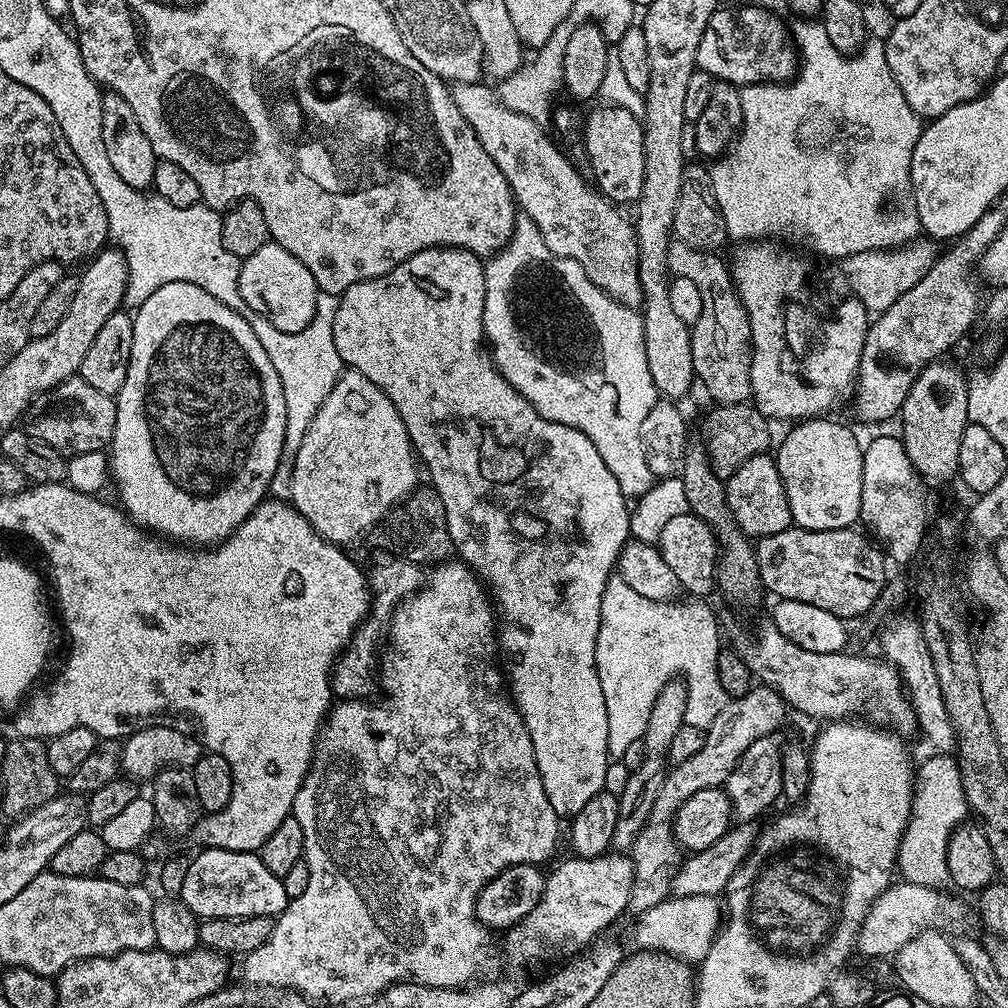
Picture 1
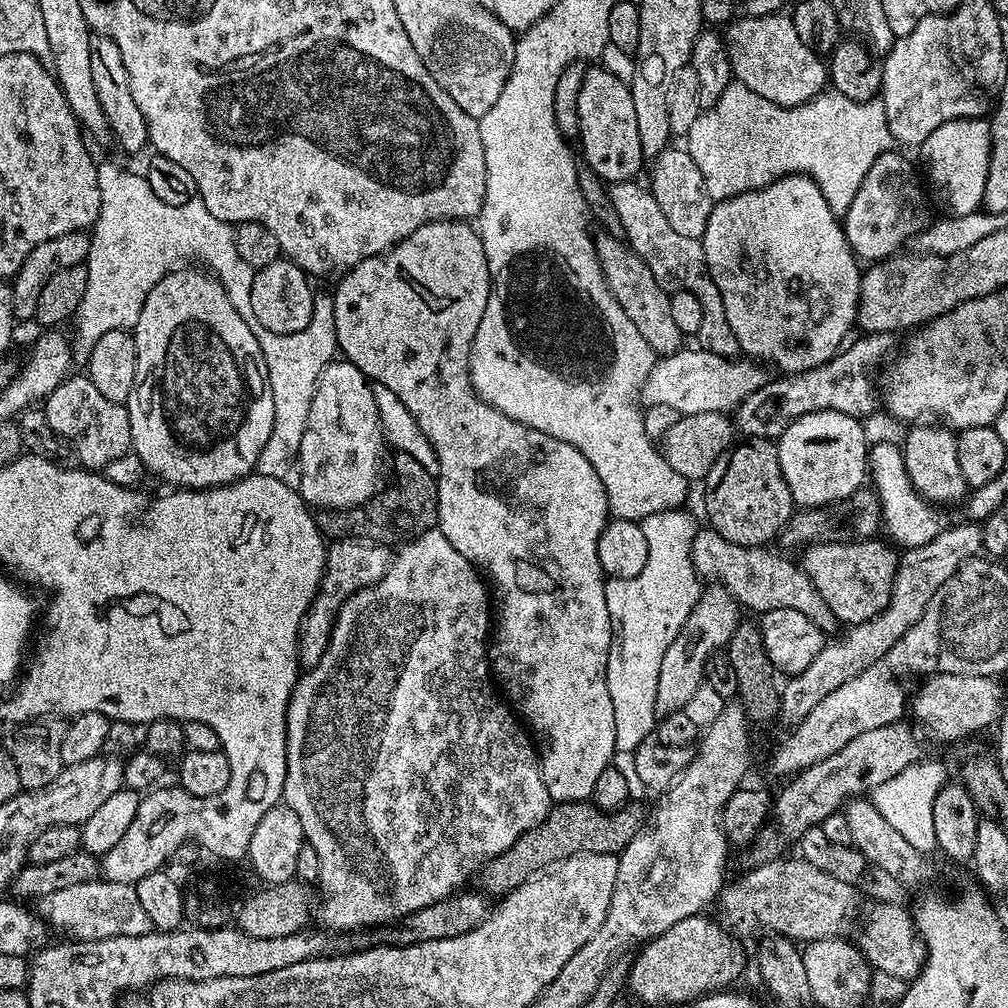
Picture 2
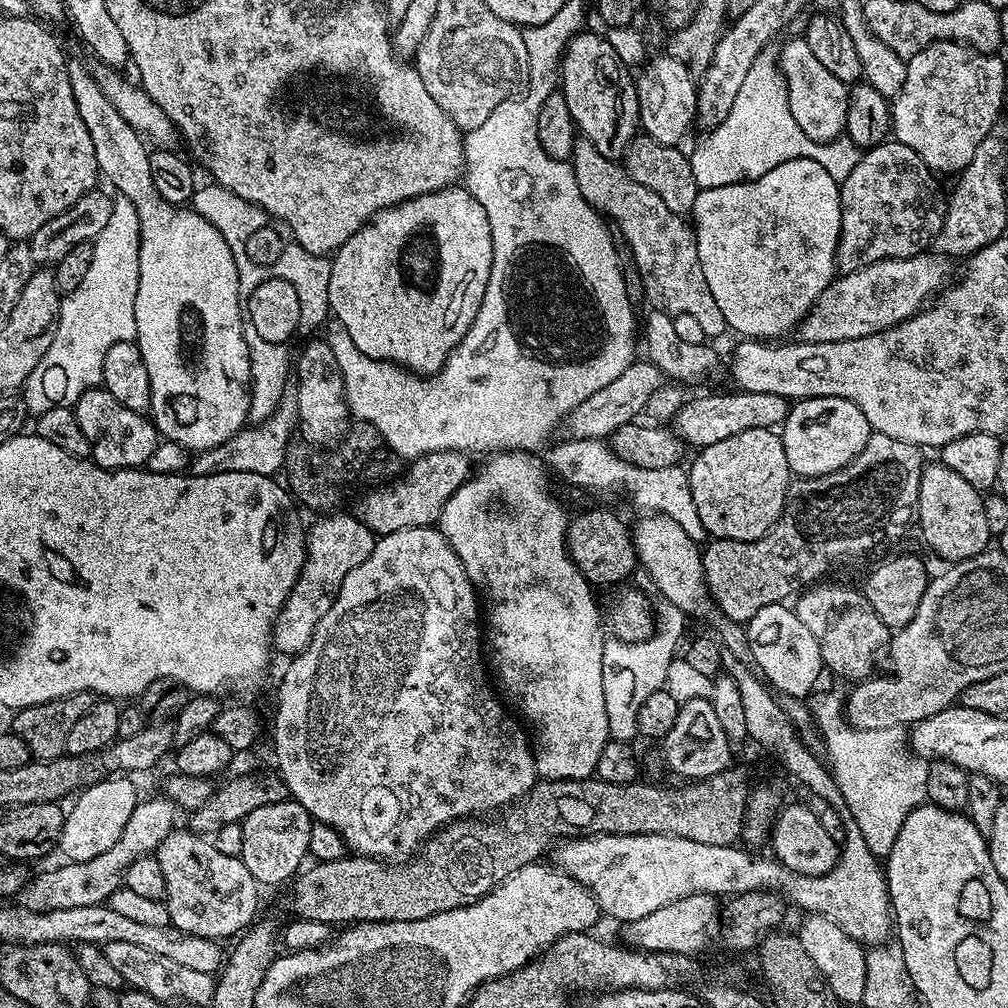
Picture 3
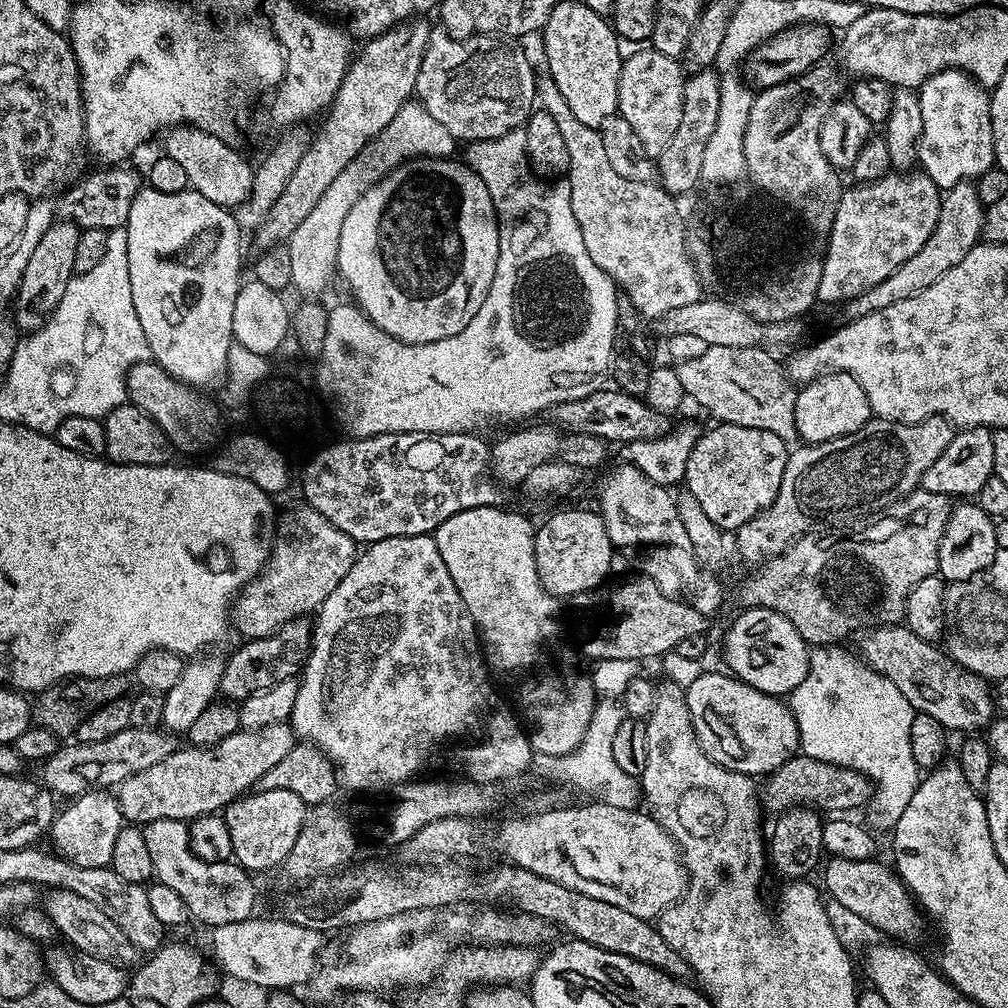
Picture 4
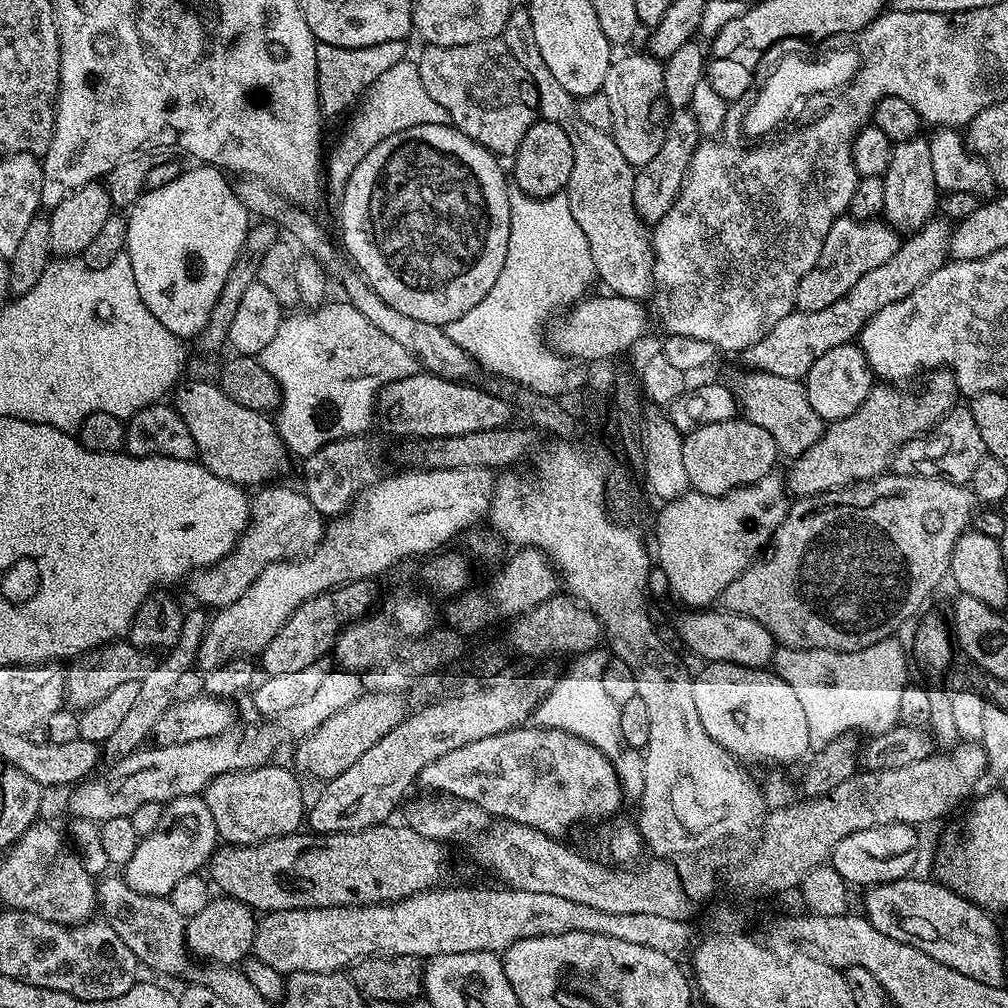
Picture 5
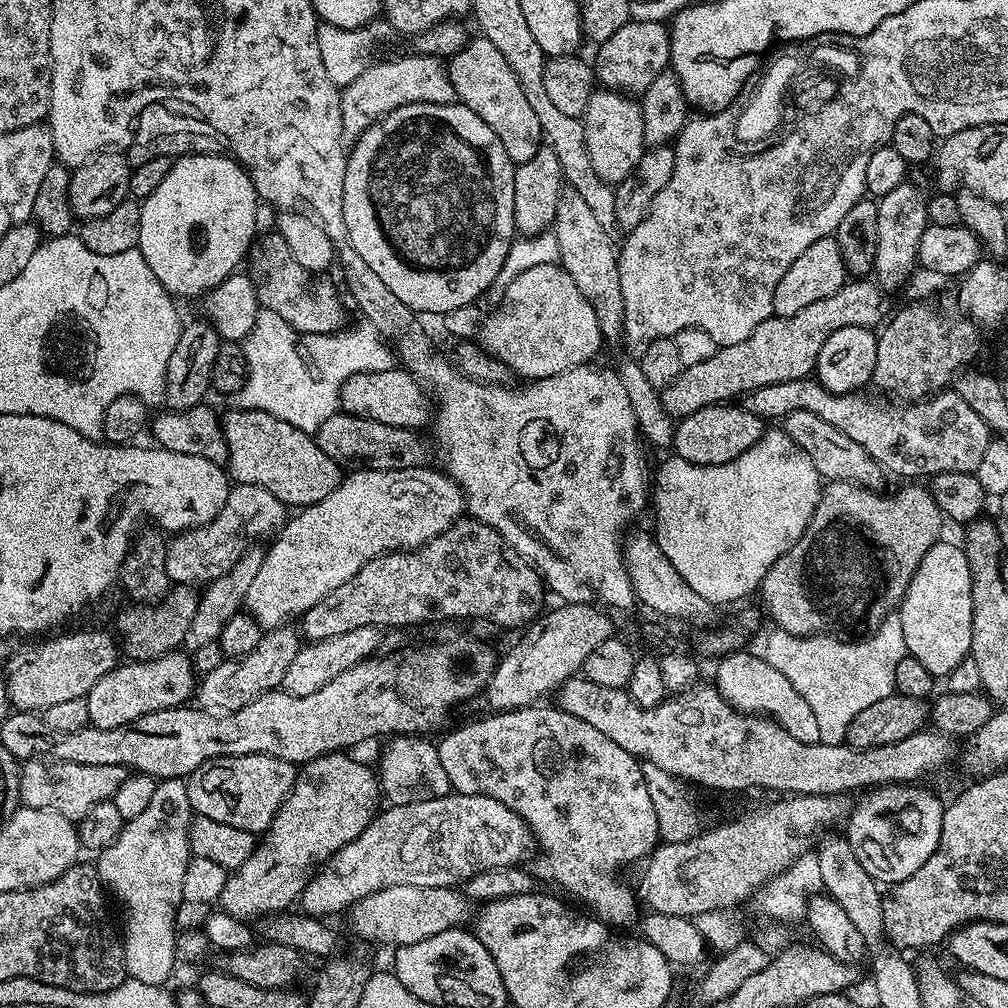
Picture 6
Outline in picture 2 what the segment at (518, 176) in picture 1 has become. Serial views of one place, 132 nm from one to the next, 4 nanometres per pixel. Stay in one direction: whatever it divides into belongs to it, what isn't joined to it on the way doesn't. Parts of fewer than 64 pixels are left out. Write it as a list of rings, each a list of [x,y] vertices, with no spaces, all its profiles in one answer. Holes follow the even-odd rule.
[[[600,234],[595,237],[596,257],[604,275],[606,286],[612,297],[626,310],[626,318],[634,322],[634,327],[642,338],[646,338],[646,346],[655,352],[657,357],[668,356],[679,352],[682,347],[682,337],[678,326],[674,326],[674,317],[670,315],[670,294],[650,274],[650,266],[642,262],[642,258],[621,237]]]

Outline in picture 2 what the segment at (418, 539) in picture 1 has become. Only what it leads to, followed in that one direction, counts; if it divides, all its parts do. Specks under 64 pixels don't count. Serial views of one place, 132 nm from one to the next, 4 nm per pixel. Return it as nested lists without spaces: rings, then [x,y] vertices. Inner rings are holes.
[[[396,452],[393,455],[392,468],[396,471],[396,484],[372,497],[367,504],[358,508],[321,508],[315,513],[316,525],[320,535],[329,541],[334,540],[372,540],[376,544],[399,546],[416,539],[424,532],[431,532],[438,524],[438,486],[436,476],[427,472],[410,454]]]

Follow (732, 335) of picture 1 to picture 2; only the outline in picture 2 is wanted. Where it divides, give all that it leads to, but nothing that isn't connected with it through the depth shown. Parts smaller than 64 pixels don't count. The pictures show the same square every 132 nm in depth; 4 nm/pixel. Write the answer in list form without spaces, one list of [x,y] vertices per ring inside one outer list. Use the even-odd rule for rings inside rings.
[[[623,180],[617,184],[607,185],[610,202],[614,202],[614,210],[618,210],[618,218],[622,218],[626,242],[650,266],[650,274],[669,294],[689,292],[702,302],[702,330],[698,333],[699,347],[706,352],[719,356],[735,357],[740,352],[738,338],[734,338],[734,330],[730,330],[730,322],[726,318],[726,306],[722,306],[722,294],[718,286],[714,286],[714,278],[710,278],[710,270],[706,266],[704,245],[700,240],[686,238],[678,234],[666,222],[658,202],[654,202],[654,194],[644,188],[636,180]]]

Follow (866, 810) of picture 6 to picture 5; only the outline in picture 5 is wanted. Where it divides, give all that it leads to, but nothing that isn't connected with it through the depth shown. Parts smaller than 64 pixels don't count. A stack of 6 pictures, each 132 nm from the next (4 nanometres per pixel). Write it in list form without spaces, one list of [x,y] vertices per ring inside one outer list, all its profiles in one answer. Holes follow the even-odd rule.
[[[887,824],[870,830],[858,830],[834,846],[830,865],[848,886],[871,886],[885,884],[887,880],[902,880],[916,864],[916,832],[917,829],[910,824]]]

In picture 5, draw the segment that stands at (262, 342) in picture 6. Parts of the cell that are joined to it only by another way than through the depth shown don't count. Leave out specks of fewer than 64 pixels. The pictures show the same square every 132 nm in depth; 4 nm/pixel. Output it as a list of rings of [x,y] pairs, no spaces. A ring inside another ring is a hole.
[[[325,302],[315,310],[305,311],[305,316],[281,319],[278,334],[274,334],[274,339],[258,357],[260,365],[280,387],[280,406],[274,413],[274,423],[293,457],[305,458],[330,442],[367,433],[367,428],[374,424],[376,396],[380,389],[392,380],[413,376],[418,371],[417,359],[405,347],[391,341],[389,335],[382,334],[352,304],[332,303]]]

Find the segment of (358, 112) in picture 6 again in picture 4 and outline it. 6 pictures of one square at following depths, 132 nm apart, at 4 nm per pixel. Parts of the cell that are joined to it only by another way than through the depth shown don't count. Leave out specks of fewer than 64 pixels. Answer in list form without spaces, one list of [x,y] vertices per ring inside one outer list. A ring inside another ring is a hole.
[[[409,102],[401,106],[398,114],[394,114],[390,126],[386,126],[386,130],[371,141],[370,146],[352,160],[350,166],[346,166],[342,174],[338,174],[338,178],[334,178],[334,182],[330,182],[326,194],[318,198],[314,210],[310,210],[310,215],[303,219],[298,230],[290,234],[286,243],[290,250],[291,287],[305,292],[303,294],[305,297],[316,298],[331,282],[332,276],[334,280],[338,242],[342,238],[346,214],[350,214],[350,206],[354,206],[354,202],[358,202],[358,198],[362,198],[365,190],[376,183],[383,173],[409,158],[451,157],[455,153],[452,152],[455,148],[458,148],[458,142],[452,137],[450,130],[446,130],[446,126],[442,126],[442,122],[438,122],[438,118],[434,118],[434,114],[430,114],[430,110],[426,110],[423,104]]]

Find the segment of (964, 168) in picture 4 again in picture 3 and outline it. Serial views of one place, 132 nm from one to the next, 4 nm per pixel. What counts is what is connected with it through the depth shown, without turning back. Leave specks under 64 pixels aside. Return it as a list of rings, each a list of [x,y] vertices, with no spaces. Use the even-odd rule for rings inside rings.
[[[939,40],[930,46],[926,46],[926,50],[907,57],[906,82],[902,82],[902,90],[890,104],[894,139],[906,146],[910,146],[910,150],[914,150],[914,154],[918,154],[918,158],[922,158],[922,162],[926,162],[926,166],[937,174],[943,174],[943,172],[959,174],[963,172],[970,162],[970,158],[974,158],[974,150],[978,150],[978,145],[982,143],[982,138],[993,135],[995,128],[992,127],[995,126],[996,119],[1000,116],[1000,107],[1004,104],[1004,64],[998,57],[999,55],[996,54],[979,52],[976,48],[969,48],[966,44],[958,44],[954,40]]]

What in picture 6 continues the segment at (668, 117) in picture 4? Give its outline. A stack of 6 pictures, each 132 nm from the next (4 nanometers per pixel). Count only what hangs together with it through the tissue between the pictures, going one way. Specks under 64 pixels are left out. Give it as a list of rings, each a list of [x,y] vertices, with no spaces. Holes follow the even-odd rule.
[[[597,90],[592,93],[582,119],[592,169],[607,184],[620,184],[632,173],[634,166],[638,166],[646,151],[639,103],[631,95],[619,90]]]

